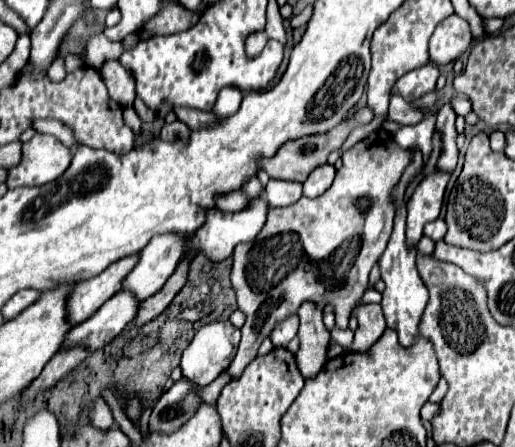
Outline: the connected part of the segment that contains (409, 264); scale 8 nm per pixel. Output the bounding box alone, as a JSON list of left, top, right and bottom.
[379,148,429,346]

